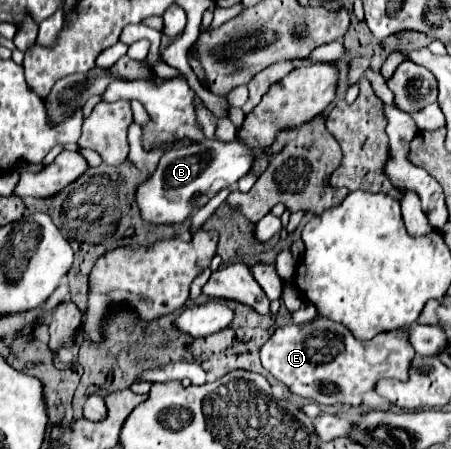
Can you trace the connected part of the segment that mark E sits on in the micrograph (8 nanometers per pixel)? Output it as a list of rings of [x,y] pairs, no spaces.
[[[316,316],[312,322],[302,326],[282,326],[276,328],[276,332],[270,336],[270,340],[260,348],[260,360],[262,366],[280,382],[284,382],[292,394],[298,394],[302,398],[310,398],[322,406],[334,406],[334,404],[348,404],[348,406],[360,406],[362,396],[368,390],[376,388],[376,382],[382,378],[398,378],[408,380],[408,372],[412,366],[414,350],[408,344],[408,330],[398,328],[392,332],[378,334],[376,338],[362,342],[358,340],[346,326],[340,326],[340,322],[332,322],[324,316]]]

